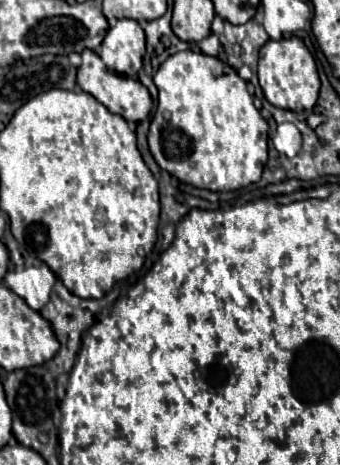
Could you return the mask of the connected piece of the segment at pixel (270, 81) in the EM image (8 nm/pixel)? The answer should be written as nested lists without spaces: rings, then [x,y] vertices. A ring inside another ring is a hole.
[[[299,37],[267,41],[259,53],[257,76],[265,99],[279,109],[309,111],[317,103],[319,87],[321,87],[317,65]]]

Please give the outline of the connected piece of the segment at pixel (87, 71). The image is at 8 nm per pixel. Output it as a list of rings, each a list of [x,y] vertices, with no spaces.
[[[85,49],[85,51],[81,53],[81,57],[83,57],[83,63],[81,63],[79,71],[77,71],[77,85],[79,85],[85,93],[93,95],[93,97],[95,97],[99,103],[103,103],[111,113],[121,115],[125,121],[139,123],[139,121],[143,121],[143,119],[149,115],[149,111],[151,111],[151,107],[153,107],[153,101],[151,101],[151,95],[149,95],[149,91],[145,89],[145,85],[141,85],[139,81],[135,81],[135,79],[131,79],[131,77],[121,77],[121,75],[115,75],[115,73],[107,71],[107,69],[105,69],[105,63],[101,61],[101,57],[99,57],[95,51],[91,51],[91,49]]]

